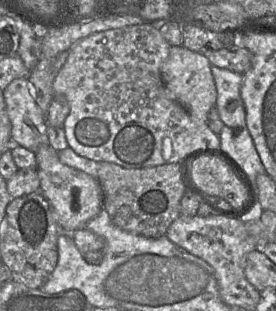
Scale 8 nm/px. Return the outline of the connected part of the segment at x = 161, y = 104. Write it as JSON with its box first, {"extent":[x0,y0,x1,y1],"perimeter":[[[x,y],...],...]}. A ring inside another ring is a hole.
{"extent":[53,22,223,168],"perimeter":[[[150,22],[97,32],[75,42],[68,49],[68,58],[53,82],[54,94],[63,95],[69,103],[69,114],[63,124],[68,147],[82,157],[96,162],[115,163],[124,168],[147,168],[169,163],[180,163],[189,153],[199,150],[223,151],[223,149],[220,148],[219,135],[215,134],[209,128],[207,122],[201,122],[192,117],[189,112],[167,92],[161,78],[161,66],[169,56],[170,47],[169,43],[161,34],[158,24]]]}

